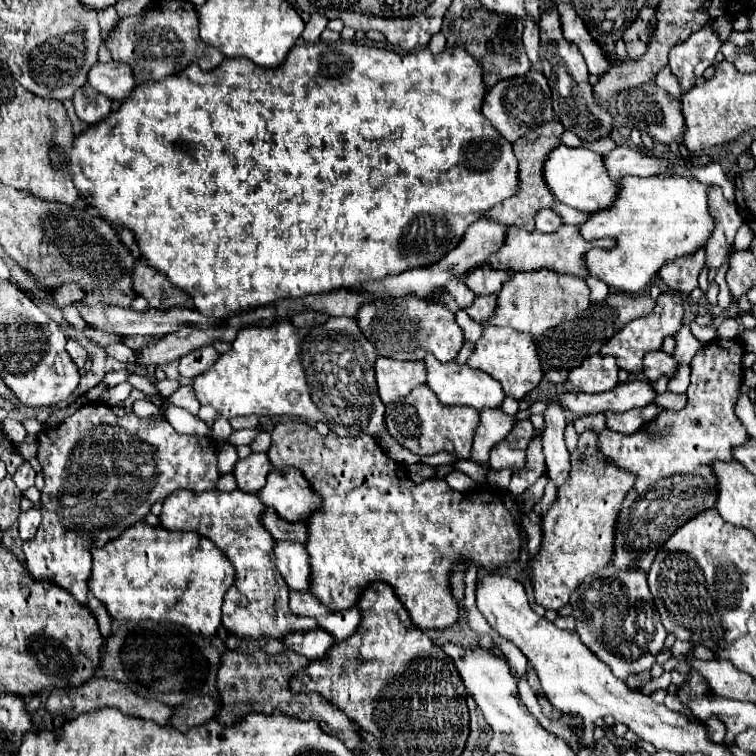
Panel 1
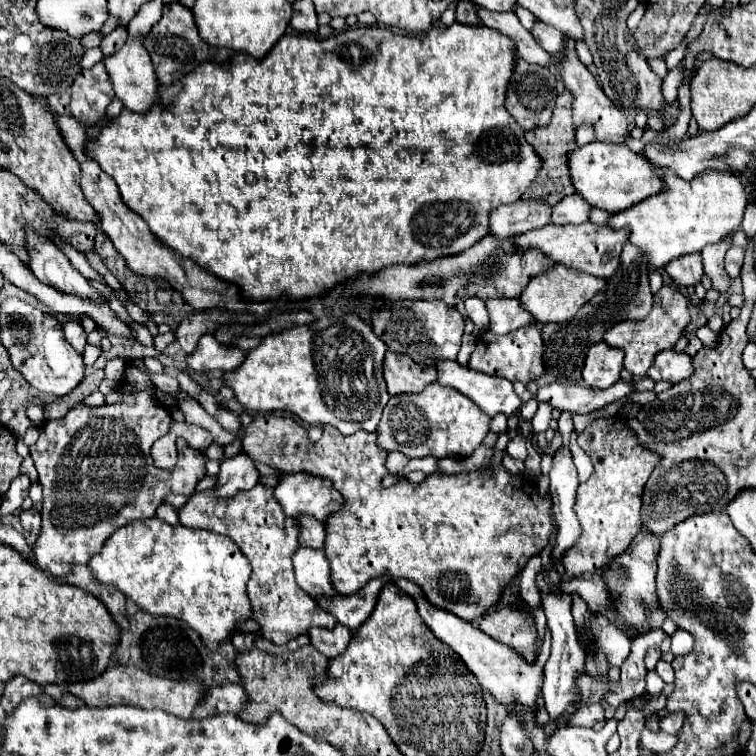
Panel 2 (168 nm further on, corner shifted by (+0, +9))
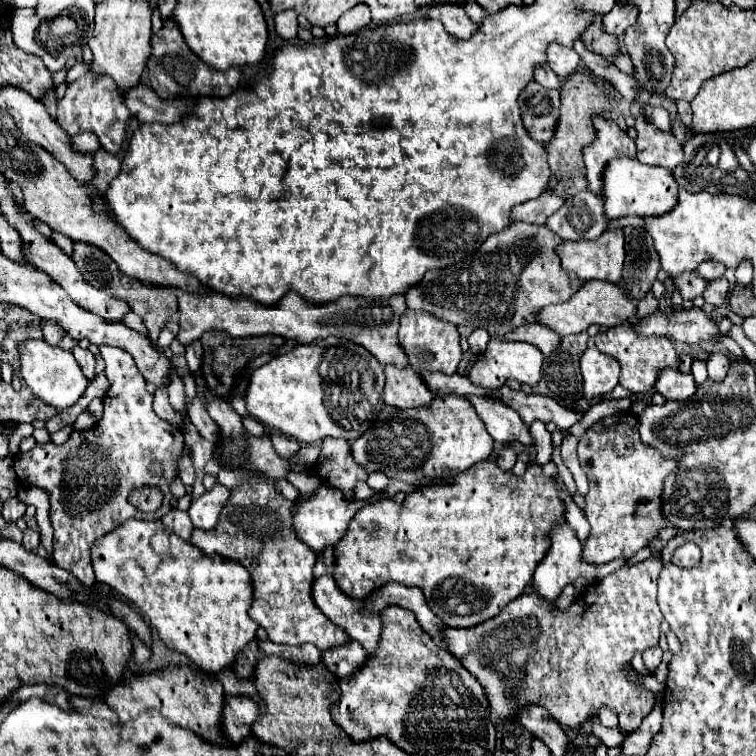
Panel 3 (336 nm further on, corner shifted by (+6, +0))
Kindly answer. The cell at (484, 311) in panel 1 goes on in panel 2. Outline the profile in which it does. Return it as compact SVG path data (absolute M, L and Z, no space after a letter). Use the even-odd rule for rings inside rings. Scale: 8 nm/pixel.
M490 299L486 301L486 309L490 313L490 331L498 335L506 335L514 329L538 323L530 313L522 309L520 299Z

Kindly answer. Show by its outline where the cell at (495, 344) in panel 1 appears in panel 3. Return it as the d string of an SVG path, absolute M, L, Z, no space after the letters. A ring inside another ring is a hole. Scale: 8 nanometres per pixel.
M490 340L486 352L482 352L478 356L478 360L474 362L474 366L468 372L470 382L474 382L476 386L482 386L486 390L500 390L508 378L514 378L518 382L524 382L528 386L536 386L542 378L542 360L544 354L528 344L528 342L506 342L506 340Z

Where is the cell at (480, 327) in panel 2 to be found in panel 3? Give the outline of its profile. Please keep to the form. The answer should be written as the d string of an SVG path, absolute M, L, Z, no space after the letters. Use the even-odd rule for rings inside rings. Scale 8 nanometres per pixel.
M476 328L476 330L474 330L470 336L468 336L470 350L472 350L474 354L480 354L480 352L484 352L484 346L488 344L488 340L490 340L488 332L486 332L484 328Z

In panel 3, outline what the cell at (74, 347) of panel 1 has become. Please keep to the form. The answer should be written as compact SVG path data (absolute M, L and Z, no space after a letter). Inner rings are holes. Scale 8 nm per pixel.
M42 320L42 332L44 332L44 340L50 344L50 346L58 346L62 336L64 336L64 330L60 330L60 326L56 322L44 322Z

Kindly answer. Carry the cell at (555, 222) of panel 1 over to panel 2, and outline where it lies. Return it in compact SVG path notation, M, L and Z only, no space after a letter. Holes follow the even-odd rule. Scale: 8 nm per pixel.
M574 193L570 197L564 197L558 205L552 209L552 223L554 225L580 225L586 223L590 217L590 205L582 195Z

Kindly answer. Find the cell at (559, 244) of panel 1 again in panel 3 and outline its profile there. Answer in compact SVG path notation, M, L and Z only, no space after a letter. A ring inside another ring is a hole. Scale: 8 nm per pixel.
M608 230L594 240L562 242L556 248L562 268L582 280L618 282L626 258L622 230Z

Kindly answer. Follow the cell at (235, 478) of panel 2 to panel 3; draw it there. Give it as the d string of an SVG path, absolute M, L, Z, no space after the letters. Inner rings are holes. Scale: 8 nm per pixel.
M216 484L210 492L204 492L200 498L196 498L188 510L190 520L196 528L212 530L216 526L216 520L220 516L220 510L226 506L230 498L230 490L222 484Z

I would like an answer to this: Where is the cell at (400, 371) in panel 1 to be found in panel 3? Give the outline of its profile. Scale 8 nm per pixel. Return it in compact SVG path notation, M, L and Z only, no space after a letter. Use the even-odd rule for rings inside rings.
M386 366L386 386L384 386L384 402L396 408L414 408L432 402L434 392L428 384L410 368Z

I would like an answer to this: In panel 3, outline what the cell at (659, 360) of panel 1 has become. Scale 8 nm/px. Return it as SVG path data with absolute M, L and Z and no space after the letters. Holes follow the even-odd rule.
M664 368L654 384L654 390L660 392L668 400L688 400L696 392L696 382L692 372L680 372L672 368Z

